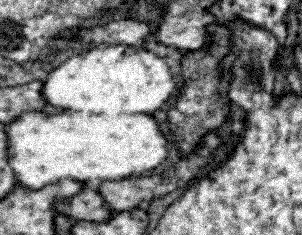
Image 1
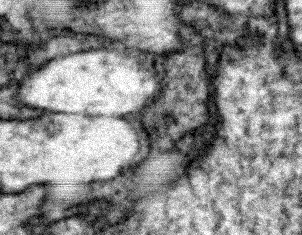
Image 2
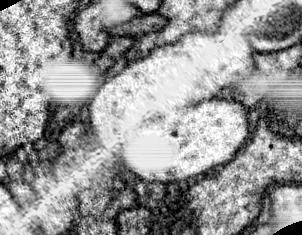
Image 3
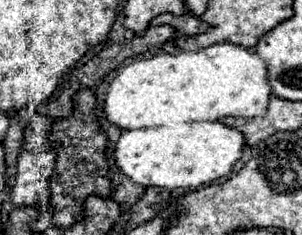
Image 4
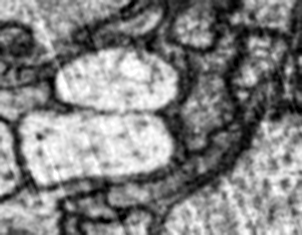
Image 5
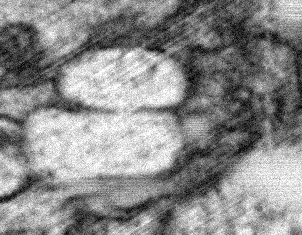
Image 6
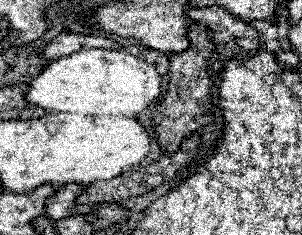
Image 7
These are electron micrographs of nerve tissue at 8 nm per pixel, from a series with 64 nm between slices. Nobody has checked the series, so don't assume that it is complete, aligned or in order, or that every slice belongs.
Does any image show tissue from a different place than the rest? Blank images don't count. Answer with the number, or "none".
none

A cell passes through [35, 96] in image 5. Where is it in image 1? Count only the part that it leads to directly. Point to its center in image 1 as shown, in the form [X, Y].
[4, 105]

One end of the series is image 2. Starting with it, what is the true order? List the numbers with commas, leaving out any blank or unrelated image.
2, 7, 1, 5, 6, 4, 3

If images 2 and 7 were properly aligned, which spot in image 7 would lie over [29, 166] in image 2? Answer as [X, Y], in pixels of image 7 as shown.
[29, 166]

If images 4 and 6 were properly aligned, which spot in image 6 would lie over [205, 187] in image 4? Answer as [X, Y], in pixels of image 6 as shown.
[106, 42]

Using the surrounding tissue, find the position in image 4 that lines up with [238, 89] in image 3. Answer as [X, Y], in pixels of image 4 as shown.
[236, 123]

